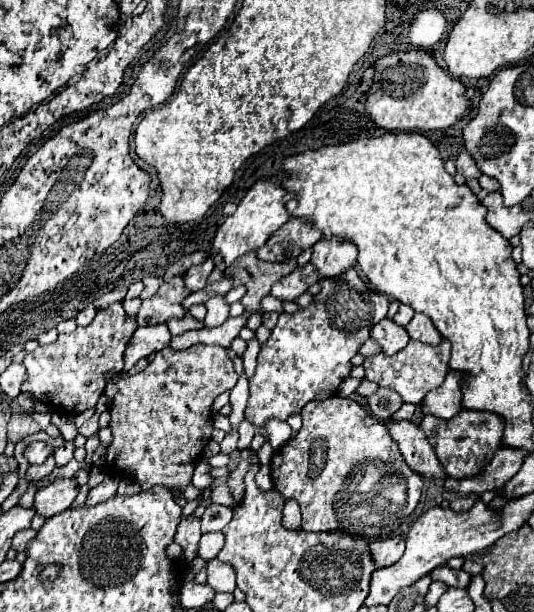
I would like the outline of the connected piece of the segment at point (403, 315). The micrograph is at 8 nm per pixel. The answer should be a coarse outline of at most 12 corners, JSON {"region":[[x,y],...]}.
{"region":[[401,304],[393,320],[401,326],[407,326],[413,318],[409,304]]}

